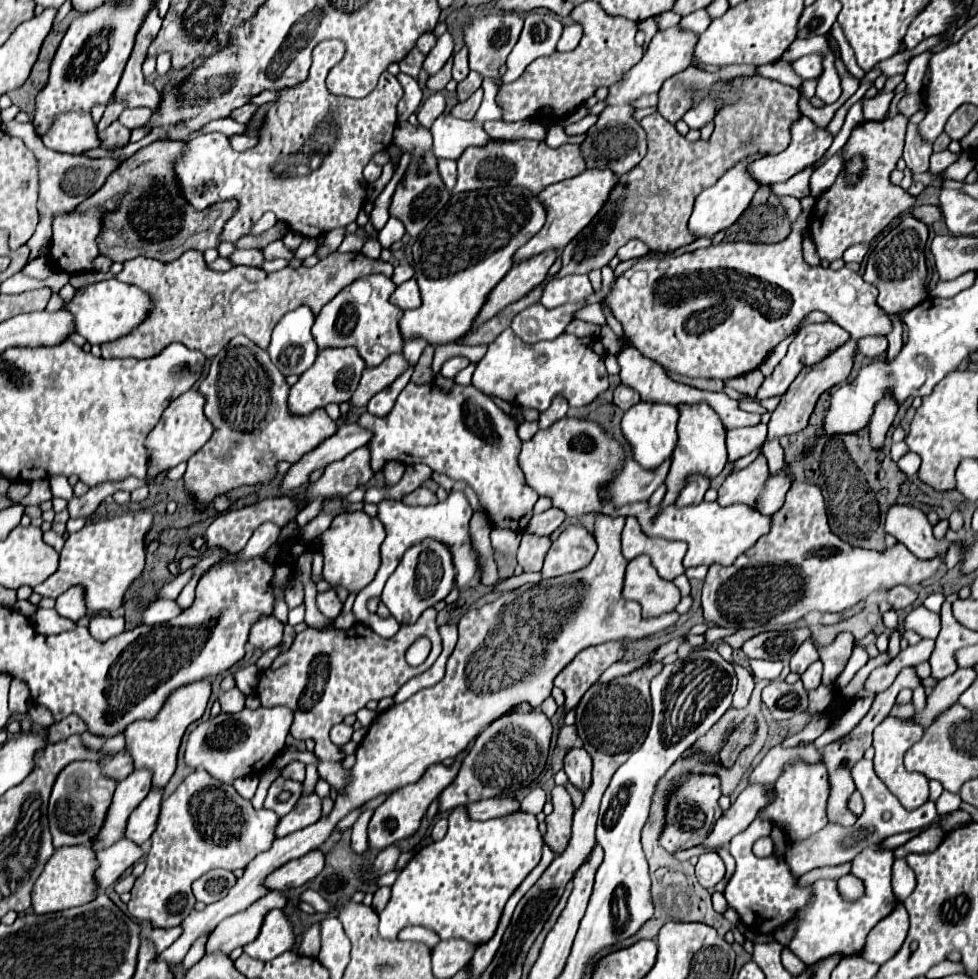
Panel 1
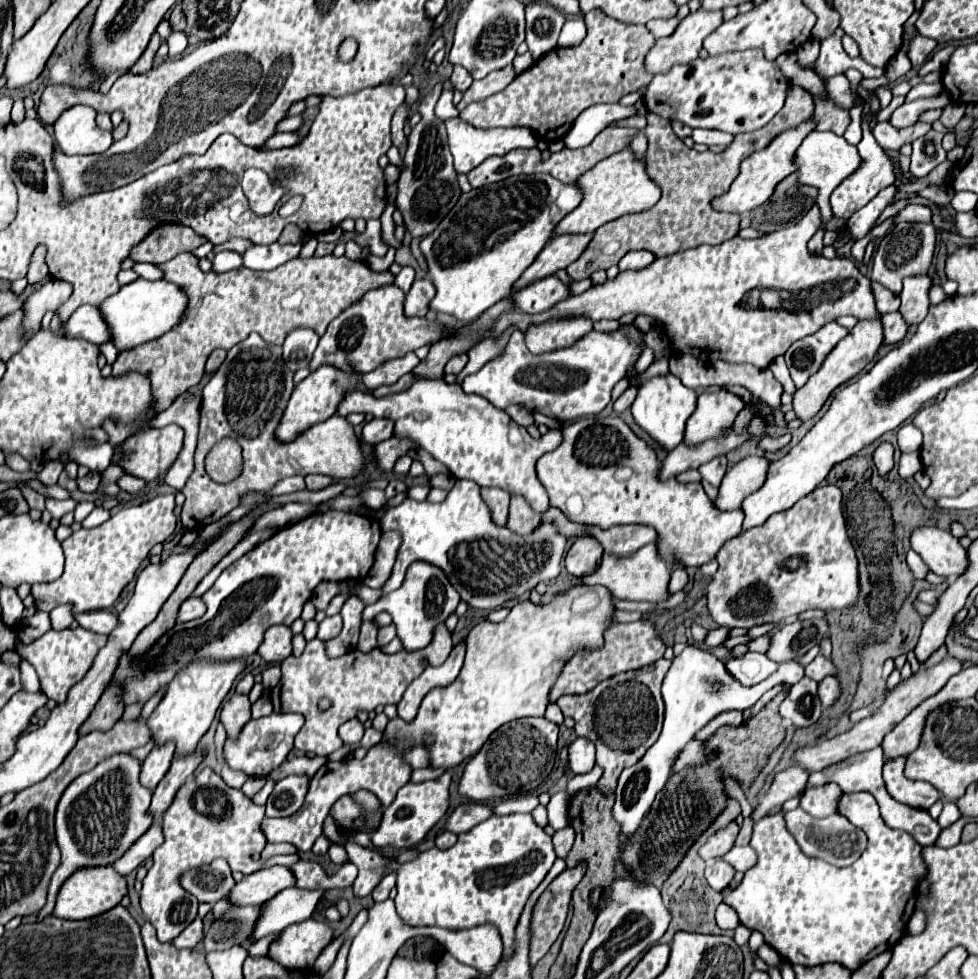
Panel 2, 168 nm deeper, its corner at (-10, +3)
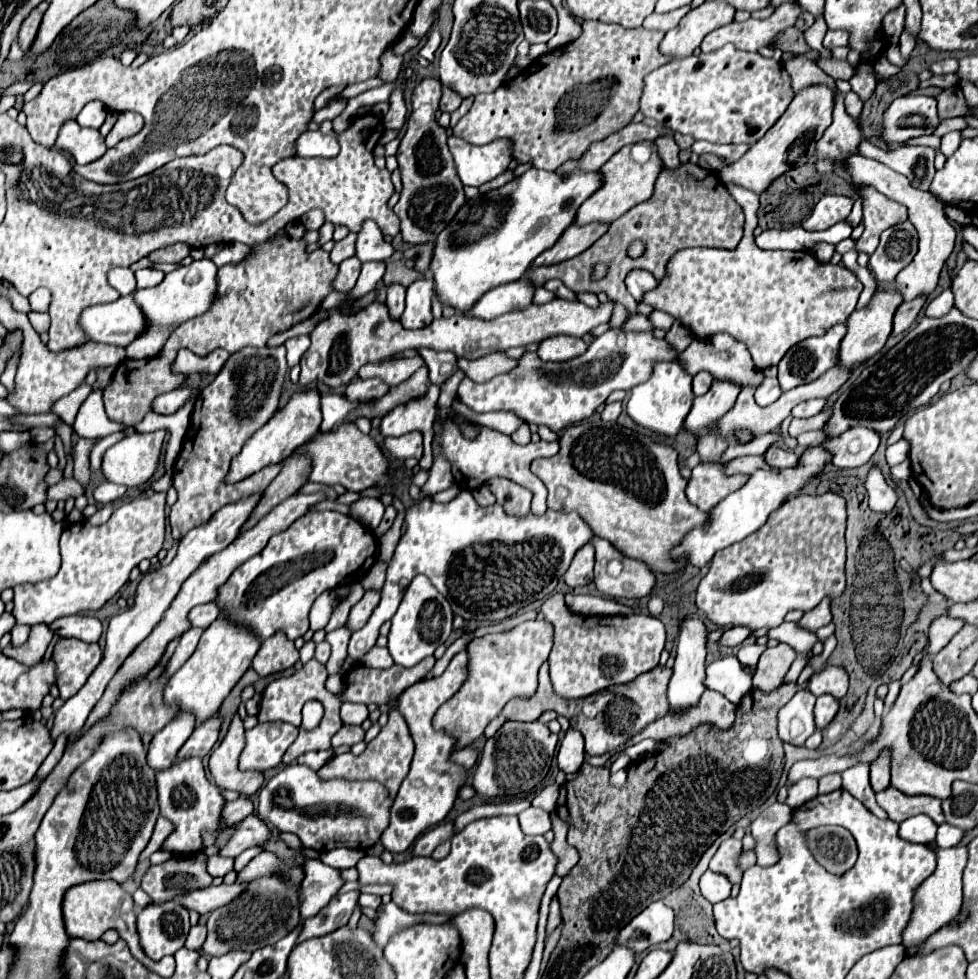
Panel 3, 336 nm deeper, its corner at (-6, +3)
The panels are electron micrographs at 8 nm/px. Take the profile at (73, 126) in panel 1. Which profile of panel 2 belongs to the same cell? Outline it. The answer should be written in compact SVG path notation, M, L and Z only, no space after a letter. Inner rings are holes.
M86 105L70 107L54 123L56 145L66 155L104 153L112 145L112 135L96 125L96 111Z

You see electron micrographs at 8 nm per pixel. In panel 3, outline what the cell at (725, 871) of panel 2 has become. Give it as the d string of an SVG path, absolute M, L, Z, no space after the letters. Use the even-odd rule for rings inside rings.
M706 871L700 877L700 889L702 889L702 895L710 903L718 903L718 901L730 897L732 883L728 883L728 877L724 877L724 875L716 875L714 871Z

